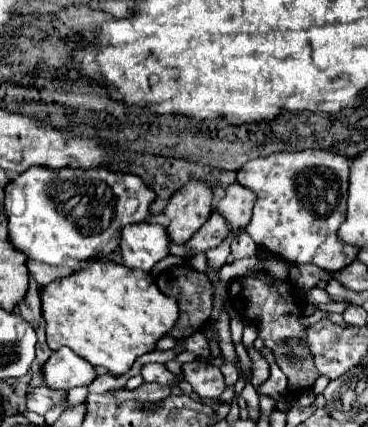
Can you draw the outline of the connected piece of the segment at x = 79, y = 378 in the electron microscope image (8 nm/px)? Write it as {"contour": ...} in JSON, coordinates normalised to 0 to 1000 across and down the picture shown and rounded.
{"contour":[[[277,604],[277,609],[261,609],[261,618],[201,637],[185,651],[136,660],[114,684],[114,735],[125,749],[125,801],[141,820],[152,820],[125,848],[114,885],[136,909],[185,918],[190,909],[207,909],[207,904],[245,904],[261,885],[255,857],[283,857],[304,876],[326,881],[359,862],[375,834],[418,824],[429,796],[451,787],[478,759],[484,712],[462,693],[446,693],[429,679],[413,646],[402,646],[397,637]]]}

